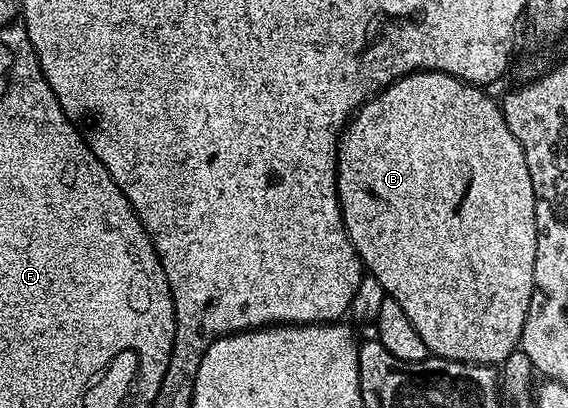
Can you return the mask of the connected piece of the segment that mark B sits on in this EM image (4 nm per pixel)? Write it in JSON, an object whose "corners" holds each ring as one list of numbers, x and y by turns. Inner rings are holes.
{"corners":[[416,70,412,74,406,74,403,78,397,78,382,93,376,94,362,103,361,108,354,114,354,117,347,122,346,129,342,131,342,137,338,144,338,207,342,210,342,219,346,225,348,236,358,253,358,259,362,261,362,265,368,271,369,277,371,274,382,285,383,291,381,293,385,297,396,300,396,304,400,304,400,308,404,308,408,320,412,320,412,328,416,328,416,332,420,332,420,340,424,340,424,344,429,348,431,355,436,358,447,358,453,362,472,362,479,366,498,368,501,367,512,351,519,349,522,341,524,320,528,316,528,304,532,300,532,292,534,291,538,229,536,228,536,204,534,203,532,176,528,172,528,164,524,160,524,148,520,148,520,140,516,140,516,136,512,136,512,128,508,128,508,124,504,120,501,105,497,101,493,102,486,93,487,91,483,87,475,86,473,82,460,80,451,74,436,72,435,70]]}

